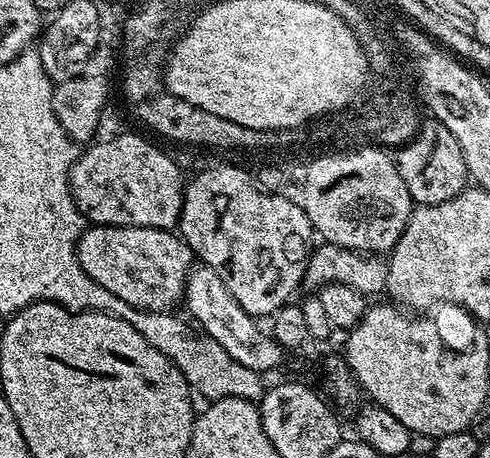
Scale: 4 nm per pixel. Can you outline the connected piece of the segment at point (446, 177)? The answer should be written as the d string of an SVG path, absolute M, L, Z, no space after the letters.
M436 119L426 120L420 126L415 138L396 150L395 160L399 175L403 175L403 183L407 183L407 191L417 205L438 205L447 199L455 199L471 181L459 139Z

